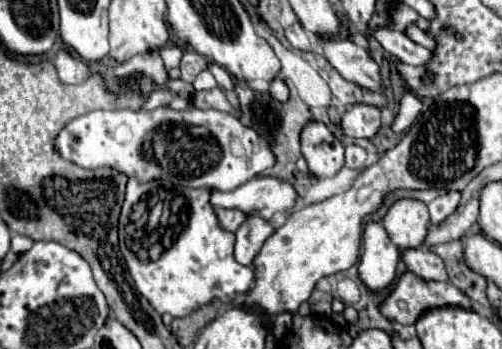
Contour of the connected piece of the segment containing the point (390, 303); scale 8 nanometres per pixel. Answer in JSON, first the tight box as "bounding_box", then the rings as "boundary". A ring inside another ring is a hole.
{"bounding_box":[378,271,470,325],"boundary":[[[406,271],[378,309],[390,321],[412,325],[426,309],[444,305],[460,305],[464,309],[470,309],[468,297],[460,295],[460,291],[452,287],[452,283],[424,281],[418,275]]]}

